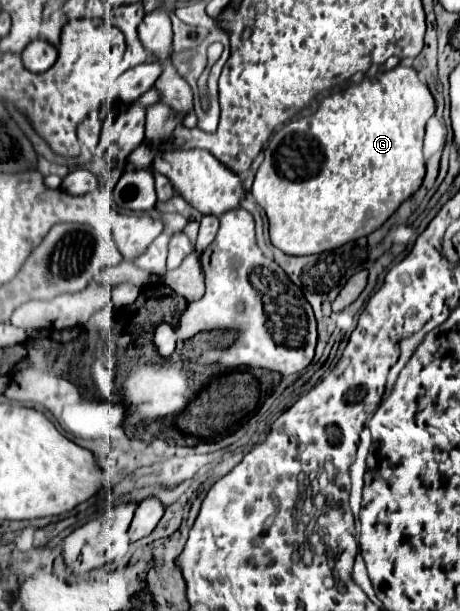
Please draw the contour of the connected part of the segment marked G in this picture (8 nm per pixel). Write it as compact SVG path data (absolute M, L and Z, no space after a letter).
M397 65L395 69L383 73L377 71L373 75L365 75L361 79L361 83L357 85L349 85L347 89L329 95L327 99L323 99L317 107L317 111L309 117L301 117L301 119L293 119L287 125L283 125L279 131L273 133L273 137L269 139L263 155L263 163L255 173L255 181L253 181L253 199L265 209L267 219L269 219L269 237L271 243L281 249L287 255L315 255L315 253L323 253L329 249L337 249L353 239L365 237L369 233L373 233L375 229L379 229L395 211L397 207L409 199L423 183L425 177L425 161L423 161L423 135L425 135L425 123L429 121L429 117L435 113L435 99L429 91L427 85L423 85L417 77L417 71L413 67L405 67L405 65Z

